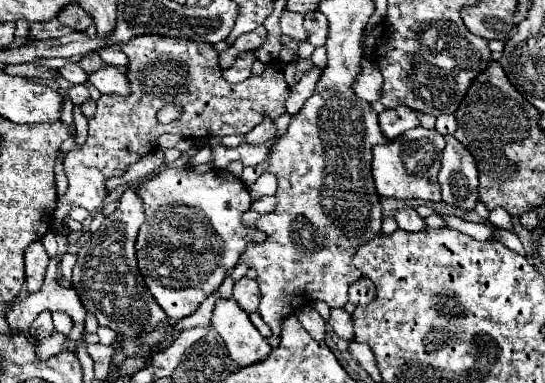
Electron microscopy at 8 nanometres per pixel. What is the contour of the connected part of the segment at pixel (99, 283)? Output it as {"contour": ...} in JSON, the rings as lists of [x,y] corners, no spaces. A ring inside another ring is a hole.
{"contour":[[[136,185],[128,187],[122,193],[118,209],[110,213],[104,219],[102,227],[94,235],[90,235],[90,241],[80,247],[72,271],[72,287],[78,291],[86,311],[96,315],[100,325],[112,327],[126,339],[138,337],[140,331],[148,331],[150,327],[158,327],[160,323],[168,323],[164,311],[158,307],[158,303],[154,303],[150,291],[146,291],[146,283],[136,265],[134,241],[140,225],[144,223],[144,203],[134,187]]]}

